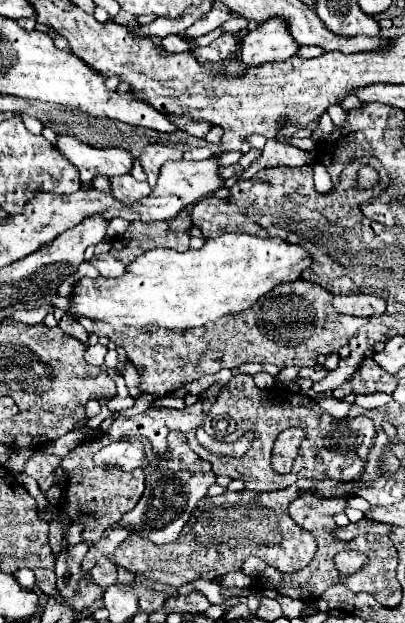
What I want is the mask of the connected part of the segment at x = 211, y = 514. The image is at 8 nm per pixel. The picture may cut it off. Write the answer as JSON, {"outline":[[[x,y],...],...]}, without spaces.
{"outline":[[[298,480],[292,486],[276,492],[242,490],[204,498],[192,512],[192,518],[184,524],[184,530],[176,542],[168,546],[152,546],[152,542],[144,542],[144,538],[130,534],[114,552],[114,560],[118,566],[142,576],[148,582],[170,586],[182,586],[198,578],[222,578],[228,572],[242,570],[244,560],[250,556],[258,556],[280,572],[296,572],[312,562],[316,554],[316,540],[290,518],[288,504],[308,488],[314,488],[321,497],[328,498],[354,494],[358,486],[360,484],[354,482]]]}

